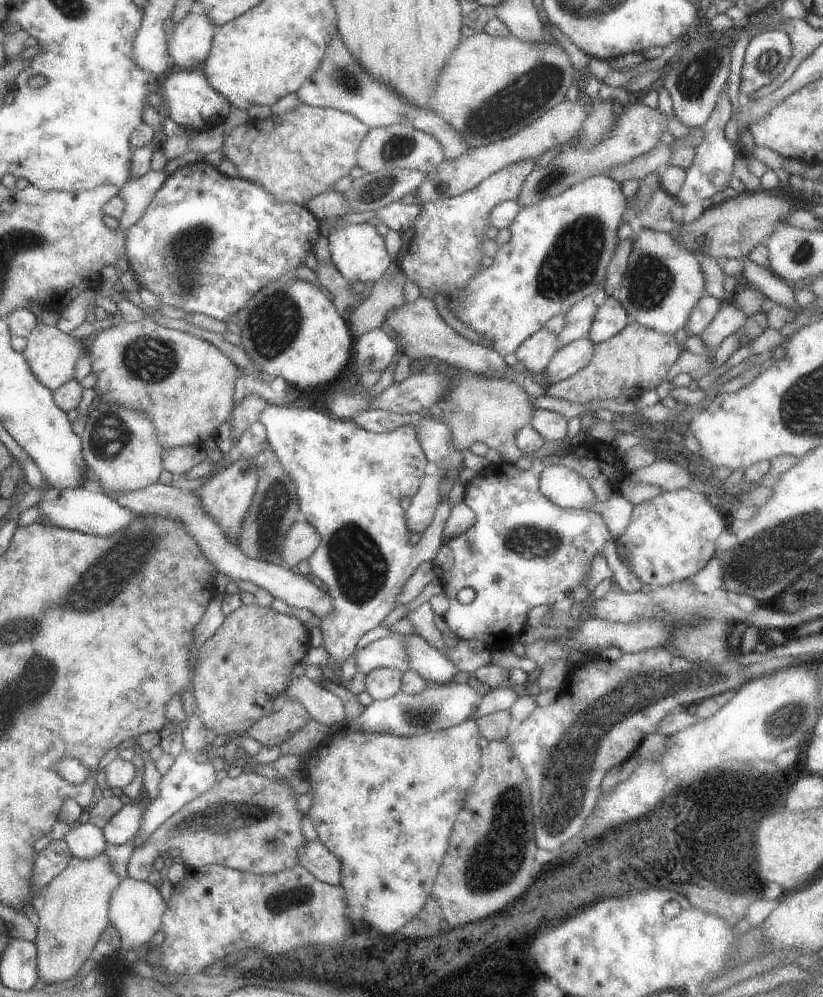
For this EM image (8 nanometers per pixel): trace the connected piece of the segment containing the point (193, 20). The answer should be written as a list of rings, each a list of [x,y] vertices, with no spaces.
[[[196,10],[181,18],[167,34],[166,46],[171,65],[183,69],[199,66],[207,58],[218,28],[205,14]]]

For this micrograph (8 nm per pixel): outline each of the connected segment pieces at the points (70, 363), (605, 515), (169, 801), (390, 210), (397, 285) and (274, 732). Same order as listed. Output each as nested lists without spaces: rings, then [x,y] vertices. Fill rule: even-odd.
[[[39,322],[35,323],[25,342],[25,346],[20,353],[27,362],[33,378],[50,391],[73,379],[75,360],[87,347],[87,340],[77,340],[70,334],[59,331],[56,326],[45,326],[45,324],[39,324]]]
[[[617,492],[603,501],[598,501],[596,512],[613,540],[617,539],[625,530],[633,508],[634,505],[624,500]]]
[[[181,749],[175,757],[171,768],[165,774],[161,775],[161,781],[157,786],[157,796],[153,798],[153,801],[142,812],[141,821],[132,837],[133,848],[137,849],[145,846],[151,834],[154,834],[154,831],[169,816],[172,816],[179,808],[182,808],[187,802],[190,802],[199,794],[206,792],[217,781],[218,777],[209,759],[193,758],[189,753]]]
[[[401,200],[394,201],[378,209],[377,214],[367,223],[375,226],[378,222],[383,222],[387,226],[387,229],[403,233],[409,229],[409,226],[413,225],[413,222],[417,220],[417,216],[420,213],[421,206],[415,203],[404,203]]]
[[[401,273],[393,280],[377,280],[369,288],[369,296],[365,298],[355,309],[349,310],[345,316],[345,322],[353,341],[363,334],[374,329],[379,329],[384,322],[386,314],[396,307],[404,304],[402,295],[405,276]]]
[[[285,701],[277,712],[271,711],[258,719],[247,731],[247,736],[263,746],[267,741],[280,741],[293,736],[300,726],[311,717],[307,715],[304,703]]]

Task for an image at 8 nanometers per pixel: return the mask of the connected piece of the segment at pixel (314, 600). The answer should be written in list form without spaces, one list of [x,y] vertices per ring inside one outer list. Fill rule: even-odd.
[[[155,482],[144,488],[139,488],[139,490],[109,494],[109,498],[115,504],[131,510],[135,514],[145,514],[145,512],[147,514],[159,514],[159,516],[165,516],[165,518],[179,522],[183,526],[183,530],[195,540],[201,554],[211,562],[215,572],[225,574],[231,581],[251,582],[267,591],[274,600],[289,607],[308,610],[318,619],[330,612],[330,601],[326,592],[320,591],[312,582],[303,578],[303,575],[299,575],[294,569],[287,569],[275,563],[260,562],[258,559],[251,559],[241,554],[234,542],[225,536],[223,530],[199,508],[199,500],[197,500],[197,495],[194,492]]]

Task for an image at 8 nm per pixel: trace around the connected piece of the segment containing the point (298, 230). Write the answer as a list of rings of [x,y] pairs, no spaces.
[[[197,160],[197,162],[191,162],[191,164],[185,164],[185,166],[177,168],[177,170],[165,177],[163,184],[155,191],[153,198],[147,203],[141,216],[127,231],[125,254],[127,254],[128,268],[133,272],[136,282],[139,282],[139,287],[141,290],[151,292],[159,300],[159,305],[167,304],[167,306],[173,306],[173,308],[183,310],[185,313],[199,313],[213,319],[225,321],[229,316],[234,315],[242,307],[245,307],[247,300],[259,288],[262,288],[271,280],[291,274],[297,265],[301,263],[306,250],[311,250],[312,241],[317,234],[319,234],[318,223],[307,208],[303,209],[290,203],[277,203],[269,194],[261,191],[261,188],[251,185],[251,182],[246,182],[239,178],[229,178],[229,176],[221,174],[216,168],[207,165],[207,162]]]

